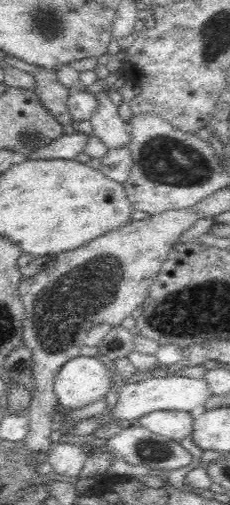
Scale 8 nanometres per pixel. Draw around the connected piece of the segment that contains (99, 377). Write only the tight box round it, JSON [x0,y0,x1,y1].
[51,355,111,409]

